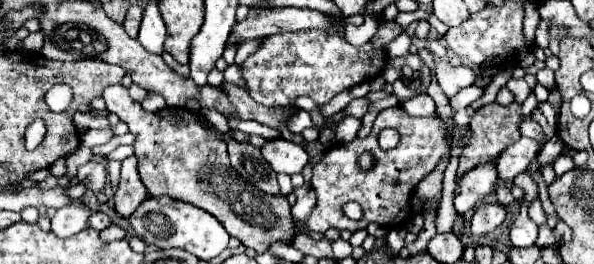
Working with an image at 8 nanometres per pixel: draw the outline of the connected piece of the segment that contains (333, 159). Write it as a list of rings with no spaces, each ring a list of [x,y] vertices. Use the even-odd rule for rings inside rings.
[[[393,106],[387,110],[381,110],[377,114],[377,120],[373,124],[373,130],[367,138],[355,138],[353,142],[341,144],[335,142],[331,148],[325,150],[323,158],[319,164],[313,168],[313,178],[311,186],[317,194],[317,206],[313,208],[311,216],[305,222],[297,222],[297,230],[311,230],[311,232],[325,232],[327,228],[337,228],[337,230],[361,230],[367,228],[369,222],[377,222],[381,226],[403,226],[409,222],[411,212],[409,212],[409,200],[415,184],[423,180],[429,172],[437,168],[441,162],[443,154],[449,150],[455,150],[465,144],[469,144],[471,138],[471,128],[461,128],[455,120],[453,126],[449,126],[439,112],[427,118],[413,118],[403,112],[403,108]],[[385,128],[395,128],[399,132],[399,144],[393,150],[381,150],[377,136]],[[369,152],[373,156],[373,166],[369,170],[359,168],[359,158],[361,154]],[[343,202],[357,202],[363,208],[363,218],[361,220],[351,220],[341,212]]]

